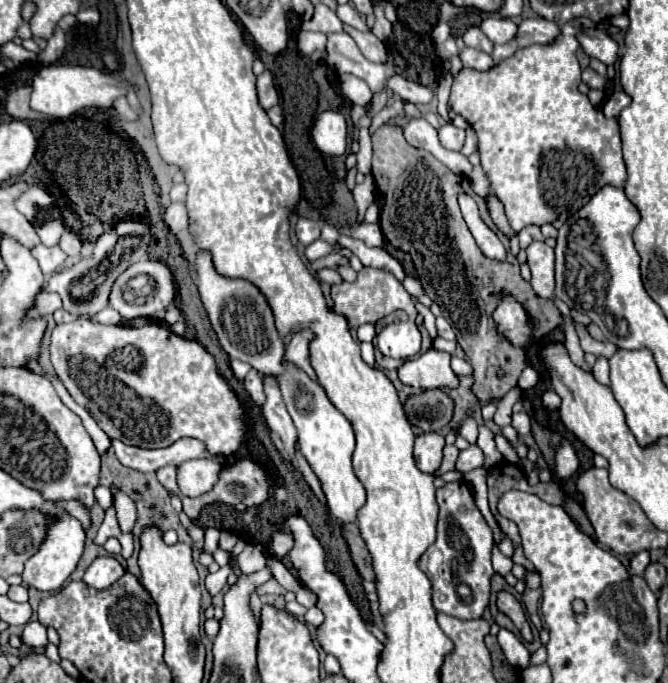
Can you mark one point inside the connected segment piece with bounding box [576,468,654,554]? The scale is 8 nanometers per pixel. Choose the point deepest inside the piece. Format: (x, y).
(620, 524)

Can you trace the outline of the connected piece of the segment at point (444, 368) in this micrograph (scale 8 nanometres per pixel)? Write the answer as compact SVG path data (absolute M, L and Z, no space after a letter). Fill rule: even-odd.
M430 348L420 358L406 360L398 368L398 376L406 386L414 390L430 388L458 388L458 376L450 368L452 354Z

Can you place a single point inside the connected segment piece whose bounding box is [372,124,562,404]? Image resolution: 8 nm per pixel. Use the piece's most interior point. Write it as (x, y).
(427, 224)

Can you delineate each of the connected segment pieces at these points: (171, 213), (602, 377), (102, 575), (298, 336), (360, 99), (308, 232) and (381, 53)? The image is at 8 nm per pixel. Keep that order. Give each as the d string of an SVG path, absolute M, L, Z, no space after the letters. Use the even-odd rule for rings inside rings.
M174 202L166 208L166 224L170 226L172 232L178 232L180 228L186 228L188 224L188 214L182 202Z
M598 358L592 370L594 370L594 378L596 378L600 384L608 384L608 360Z
M98 556L84 572L84 582L96 590L104 590L104 588L112 586L122 574L124 574L124 568L120 566L120 562L116 558Z
M302 330L302 332L296 332L294 338L290 340L288 348L286 348L286 362L292 362L300 368L304 368L304 372L308 372L310 378L316 378L316 372L310 364L310 342L314 340L314 332L312 330Z
M340 76L340 88L342 94L352 102L352 104L360 104L366 106L372 100L372 90L368 88L368 84L364 84L364 80L356 78L356 76Z
M298 218L294 230L296 230L298 242L300 242L302 246L308 246L308 244L312 244L314 240L320 238L320 224L314 222L314 220L310 220L310 218Z
M344 26L344 30L356 40L356 44L358 44L360 52L366 56L366 60L386 62L386 48L372 32L358 32L356 28L350 28L350 26Z

